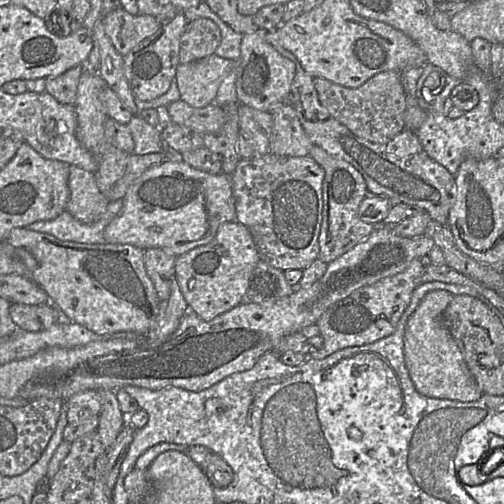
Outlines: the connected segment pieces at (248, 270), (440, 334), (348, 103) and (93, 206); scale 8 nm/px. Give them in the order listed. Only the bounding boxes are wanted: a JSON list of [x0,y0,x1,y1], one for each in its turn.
[[176,220,259,321],[404,290,483,402],[314,71,406,144],[65,165,110,224]]

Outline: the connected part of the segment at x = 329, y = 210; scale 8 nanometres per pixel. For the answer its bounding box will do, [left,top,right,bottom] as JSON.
[309,145,376,264]

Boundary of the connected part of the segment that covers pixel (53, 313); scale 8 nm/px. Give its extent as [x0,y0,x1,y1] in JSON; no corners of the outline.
[10,302,59,332]

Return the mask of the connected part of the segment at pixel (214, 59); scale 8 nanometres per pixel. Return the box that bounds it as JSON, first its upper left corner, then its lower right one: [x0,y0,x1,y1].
[174,53,234,108]

